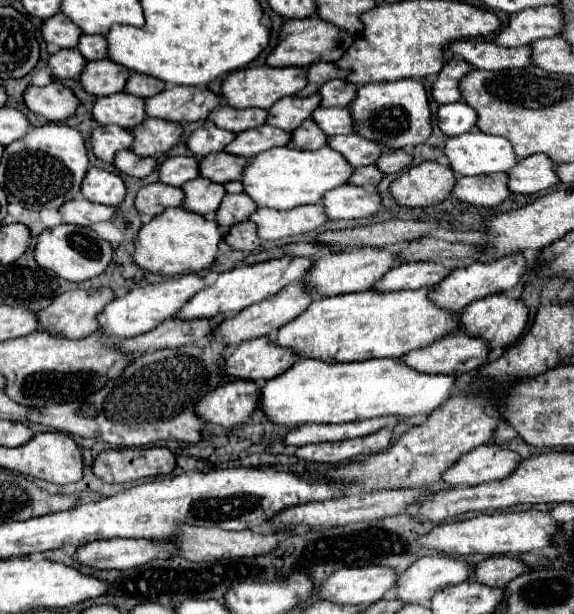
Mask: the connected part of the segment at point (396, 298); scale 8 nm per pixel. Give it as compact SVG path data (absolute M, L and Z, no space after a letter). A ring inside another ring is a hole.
M427 287L425 289L417 289L417 291L389 291L389 293L377 293L377 291L359 291L359 293L343 293L343 295L335 295L335 297L323 297L323 299L315 299L311 301L311 305L299 313L295 319L291 319L289 323L285 323L279 331L277 331L277 337L275 337L275 343L279 347L285 347L285 349L293 349L295 355L299 359L307 357L307 359L319 359L319 361L325 361L325 363L347 363L347 361L367 361L367 359L373 359L373 357L401 357L417 347L423 347L423 345L429 345L429 341L433 339L439 339L439 337L445 337L449 335L451 331L457 331L457 321L453 315L449 315L449 311L437 311L437 307L433 307L433 303L429 303L429 299L425 299L427 295Z

